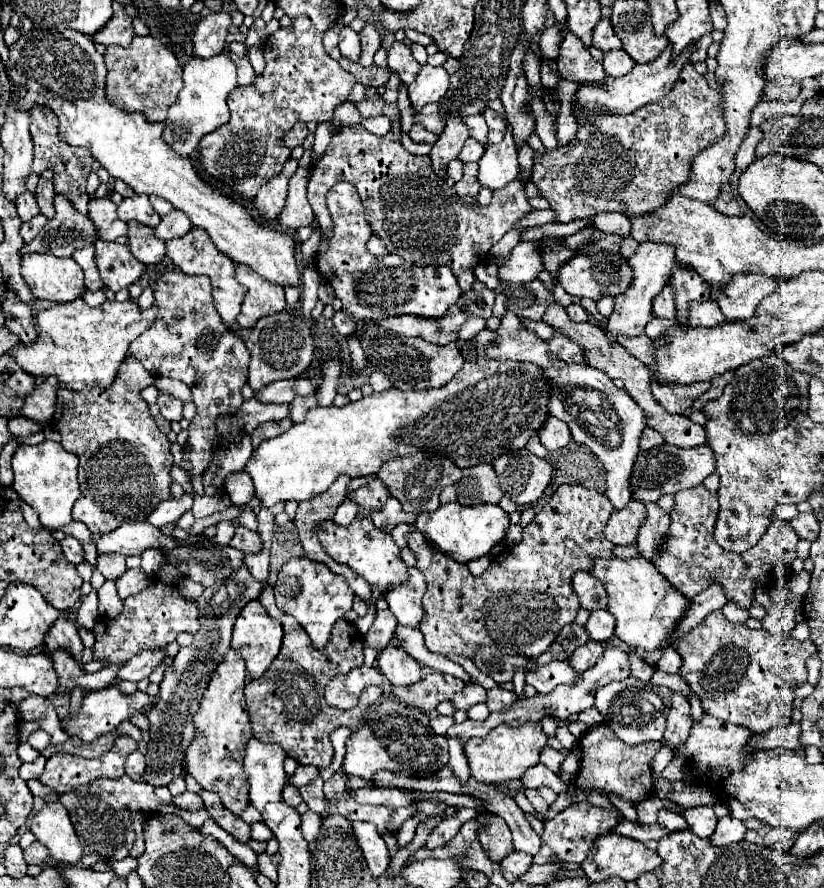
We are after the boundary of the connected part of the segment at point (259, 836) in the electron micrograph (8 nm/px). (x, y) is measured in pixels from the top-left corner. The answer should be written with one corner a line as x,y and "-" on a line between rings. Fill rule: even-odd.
254,822
252,824
252,838
254,840
270,840
272,838
272,832
266,828
266,824
264,822

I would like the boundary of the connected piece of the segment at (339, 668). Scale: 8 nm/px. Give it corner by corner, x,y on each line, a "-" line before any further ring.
272,588
262,590
260,604
266,608
270,618
282,622
284,628
284,642
278,658
272,666
258,678
250,680
244,688
246,706
252,718
254,736
264,744
280,744
290,758
298,764
310,764
320,768
328,768
334,756
330,732
338,726
358,728
362,724
362,716
366,714
368,706
376,704
382,692
362,692
358,706
350,710
338,710
326,704
324,688
336,674
348,674
352,668
362,664
362,640
364,636
356,630
354,624
346,622
344,618
336,620
332,628
332,636
324,648
312,648
312,640
296,620
282,610
278,610
274,602

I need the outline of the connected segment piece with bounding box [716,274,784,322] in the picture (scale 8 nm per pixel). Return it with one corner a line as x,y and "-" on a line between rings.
760,274
734,276
734,280
724,286
720,298
716,300
726,316
726,322
736,322
752,316
760,300
774,292
780,286
780,282
784,280

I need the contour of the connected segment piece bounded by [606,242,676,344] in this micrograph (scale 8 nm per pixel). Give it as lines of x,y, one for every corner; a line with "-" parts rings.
644,242
638,246
638,252
628,262
634,268
634,280
624,294
614,298
614,312
606,324
606,338
608,338
608,342
614,342
614,344
618,344
618,336
634,338
644,332
646,324
652,318
652,300
666,286
666,282
670,280
672,268
676,264
674,262
674,248
668,244

